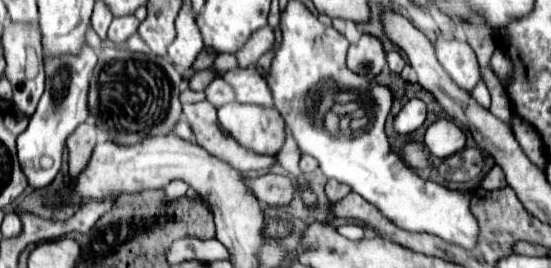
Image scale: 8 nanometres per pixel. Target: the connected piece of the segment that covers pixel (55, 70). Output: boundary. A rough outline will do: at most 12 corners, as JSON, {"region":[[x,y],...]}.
{"region":[[96,52],[46,62],[46,90],[18,136],[30,188],[62,168],[88,120]]}

